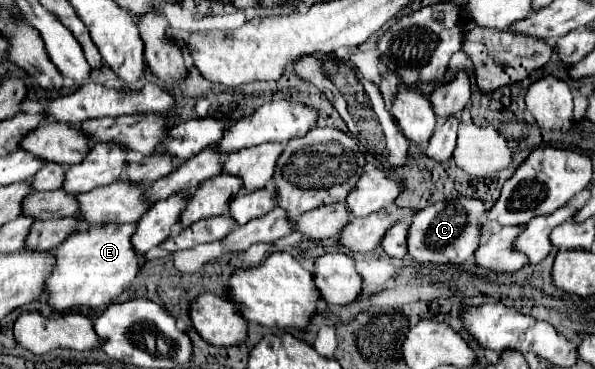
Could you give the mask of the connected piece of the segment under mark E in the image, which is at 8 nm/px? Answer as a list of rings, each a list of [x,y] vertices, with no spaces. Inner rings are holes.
[[[134,223],[124,225],[104,225],[88,229],[86,233],[72,233],[54,249],[54,267],[44,281],[44,297],[56,313],[66,313],[76,305],[100,307],[110,305],[116,297],[134,281],[144,257],[134,253],[130,237],[134,233]]]

